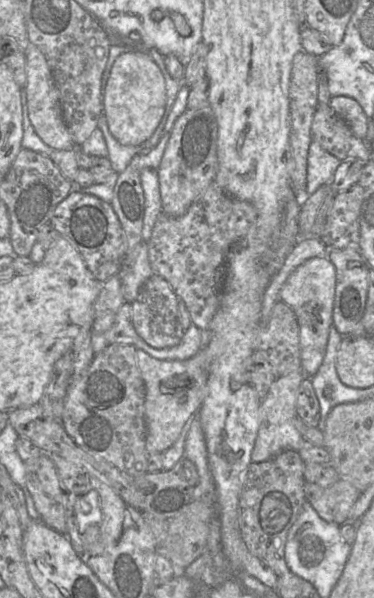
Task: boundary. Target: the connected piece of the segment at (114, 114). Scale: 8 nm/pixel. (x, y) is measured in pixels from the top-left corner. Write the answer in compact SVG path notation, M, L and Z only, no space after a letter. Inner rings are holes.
M131 49L117 57L103 91L103 113L112 136L122 145L142 146L159 126L165 105L164 76L152 58L141 49Z

